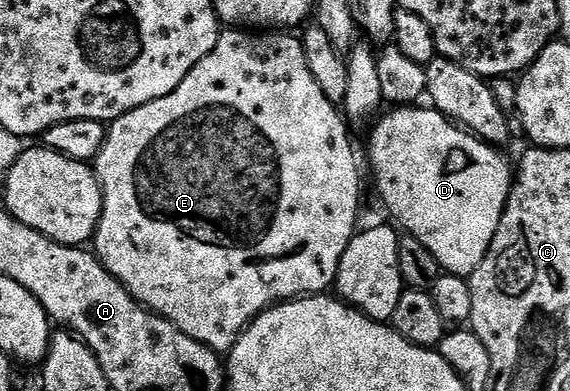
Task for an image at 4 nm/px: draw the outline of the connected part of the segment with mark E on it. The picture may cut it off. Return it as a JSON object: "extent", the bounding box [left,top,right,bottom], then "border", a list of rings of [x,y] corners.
{"extent":[93,30,359,354],"border":[[[251,30],[224,31],[220,35],[214,50],[205,58],[201,58],[201,62],[197,62],[197,66],[193,66],[193,70],[189,70],[189,74],[183,79],[181,86],[177,86],[177,90],[173,90],[173,94],[165,94],[165,98],[157,98],[145,106],[137,106],[137,110],[127,112],[121,118],[110,121],[107,130],[107,141],[103,143],[103,148],[99,152],[98,158],[93,162],[95,175],[99,177],[99,183],[103,186],[103,213],[99,219],[99,228],[93,237],[93,251],[100,262],[109,270],[109,274],[116,276],[130,290],[131,297],[139,301],[143,307],[151,309],[159,316],[164,316],[167,320],[171,320],[185,334],[189,334],[189,338],[209,346],[214,352],[220,354],[230,353],[231,348],[238,342],[239,335],[242,334],[243,329],[256,316],[260,316],[262,312],[266,312],[269,308],[274,308],[276,304],[299,297],[326,293],[334,285],[335,275],[341,266],[341,254],[345,254],[349,242],[355,236],[357,231],[355,223],[359,220],[359,164],[355,161],[355,148],[351,145],[350,134],[352,135],[349,131],[349,125],[341,115],[340,109],[336,105],[331,104],[329,98],[325,98],[325,94],[321,94],[321,86],[317,86],[317,81],[313,79],[313,74],[309,74],[303,41],[298,35],[284,34],[279,30],[271,30],[266,34],[256,34]]]}

